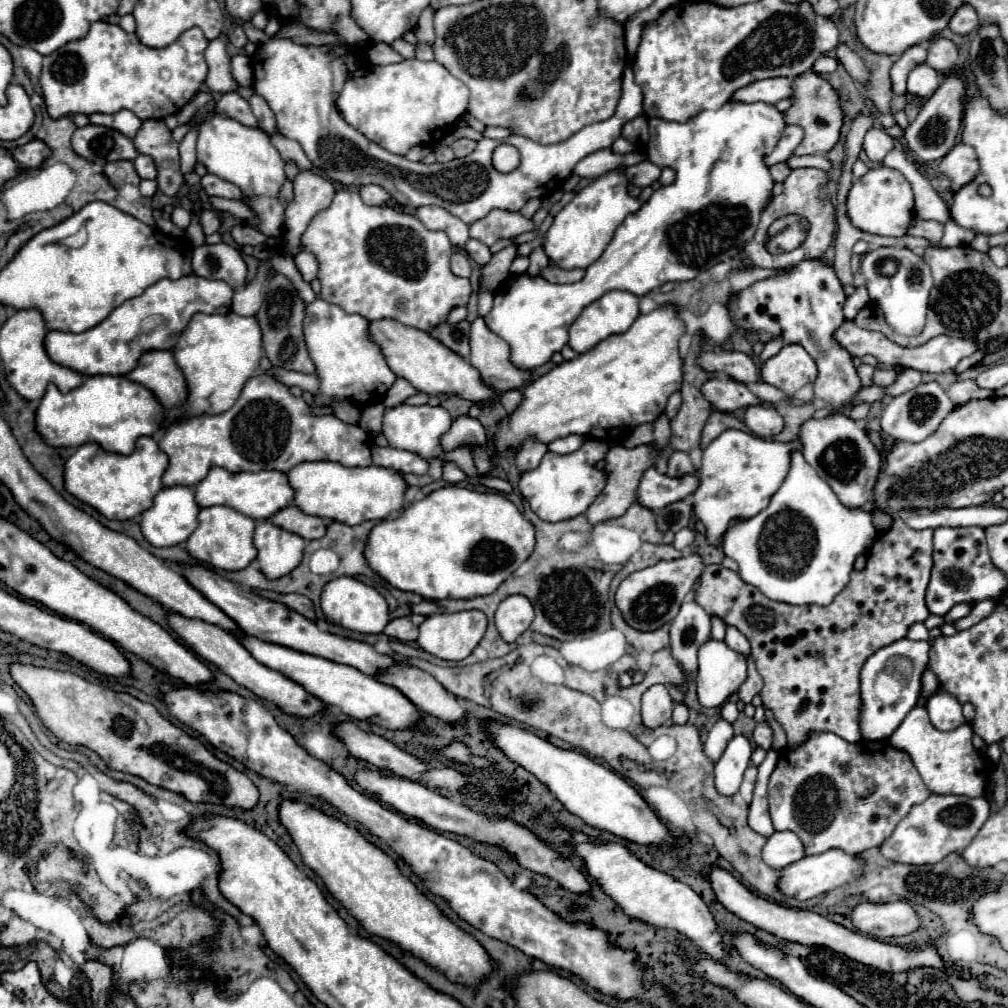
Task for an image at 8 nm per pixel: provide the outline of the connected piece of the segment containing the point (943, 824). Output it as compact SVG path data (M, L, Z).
M930 794L926 802L916 804L896 826L892 836L880 846L882 854L904 864L936 864L944 856L964 850L988 818L988 802L984 796L938 796Z

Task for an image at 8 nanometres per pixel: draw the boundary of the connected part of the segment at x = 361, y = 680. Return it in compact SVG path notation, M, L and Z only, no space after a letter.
M242 634L240 644L264 666L284 674L286 678L290 678L292 682L300 684L306 692L310 692L312 696L316 696L318 700L322 700L328 706L336 706L340 708L346 716L356 718L356 720L370 720L382 728L388 730L402 730L402 728L416 728L420 726L420 712L416 710L416 706L396 688L376 682L376 678L362 674L360 670L352 668L352 666L344 666L344 664L336 664L332 660L326 658L318 658L312 654L304 654L280 644L272 644L272 642L264 642L256 636L250 634Z

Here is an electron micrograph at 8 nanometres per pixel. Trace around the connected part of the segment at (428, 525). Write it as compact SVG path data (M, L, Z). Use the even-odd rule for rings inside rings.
M460 486L440 488L410 504L398 518L378 522L368 538L364 556L370 568L394 588L416 592L428 600L474 598L492 594L532 554L536 530L520 510L496 492L474 492Z

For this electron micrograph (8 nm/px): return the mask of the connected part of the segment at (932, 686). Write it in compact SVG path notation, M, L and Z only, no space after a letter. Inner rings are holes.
M926 668L924 670L924 676L922 676L922 690L920 690L920 700L916 702L916 706L926 706L928 698L938 690L938 680L936 680L936 674Z

